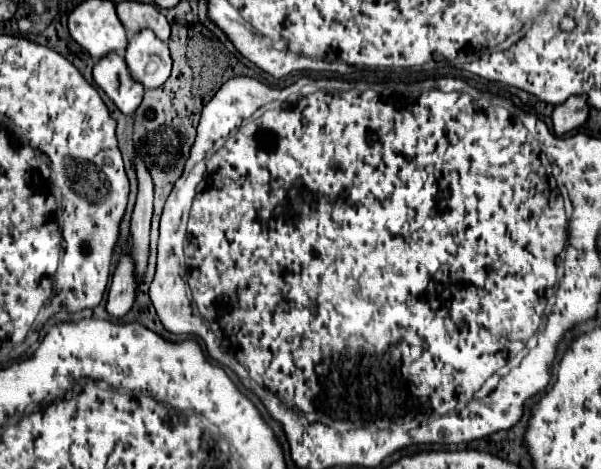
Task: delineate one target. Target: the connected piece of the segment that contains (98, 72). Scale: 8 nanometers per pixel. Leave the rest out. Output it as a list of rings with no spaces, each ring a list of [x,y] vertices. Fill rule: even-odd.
[[[109,53],[97,61],[93,67],[93,79],[119,107],[119,111],[123,111],[125,115],[135,113],[145,89],[141,87],[141,83],[131,79],[129,67],[119,53]]]

